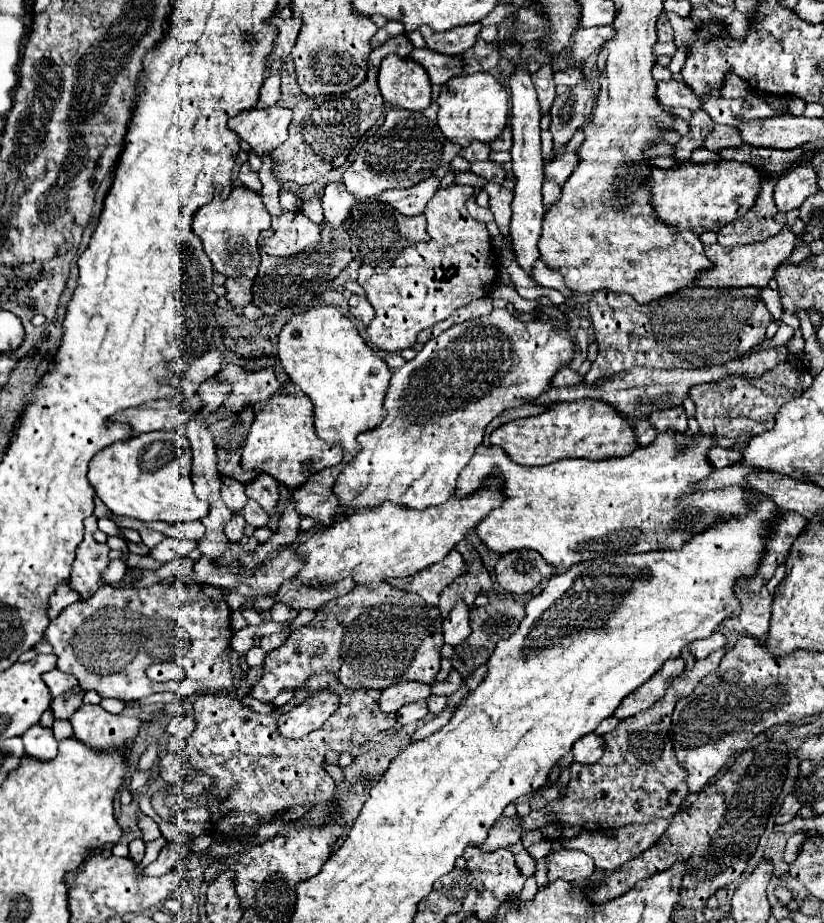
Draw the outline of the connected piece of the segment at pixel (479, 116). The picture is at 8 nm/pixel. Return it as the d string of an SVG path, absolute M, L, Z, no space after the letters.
M490 73L458 75L440 87L438 95L438 127L440 131L460 147L468 147L472 141L490 143L508 125L508 91Z

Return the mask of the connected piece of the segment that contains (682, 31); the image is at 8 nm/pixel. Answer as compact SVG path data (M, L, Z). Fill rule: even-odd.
M666 13L670 19L670 25L674 29L674 43L678 45L678 49L688 51L690 41L696 37L696 25L692 19L682 19L674 13Z

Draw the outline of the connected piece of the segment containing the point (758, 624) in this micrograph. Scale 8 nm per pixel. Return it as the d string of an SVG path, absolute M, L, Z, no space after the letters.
M764 587L764 591L760 593L738 591L738 599L742 603L742 613L736 617L724 619L722 627L742 633L742 635L764 637L768 633L768 623L770 623L772 595Z

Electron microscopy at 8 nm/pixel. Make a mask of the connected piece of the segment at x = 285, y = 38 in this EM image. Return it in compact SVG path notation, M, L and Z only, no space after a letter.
M275 16L275 26L278 28L279 33L275 39L274 44L276 47L274 47L274 51L272 51L272 57L284 57L284 55L288 53L286 51L289 51L289 48L295 45L302 22L295 17L282 19Z

